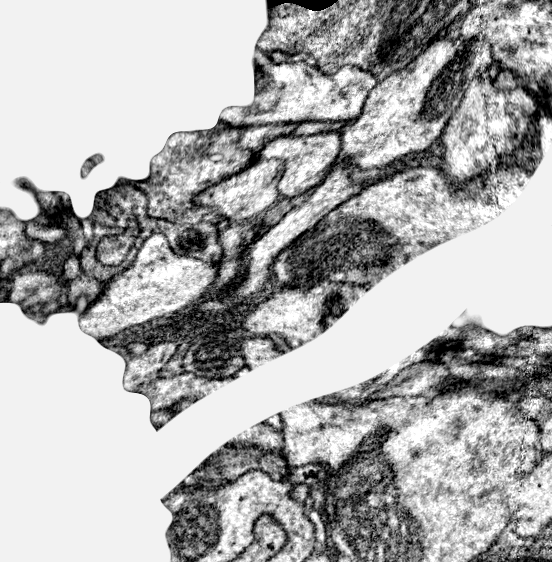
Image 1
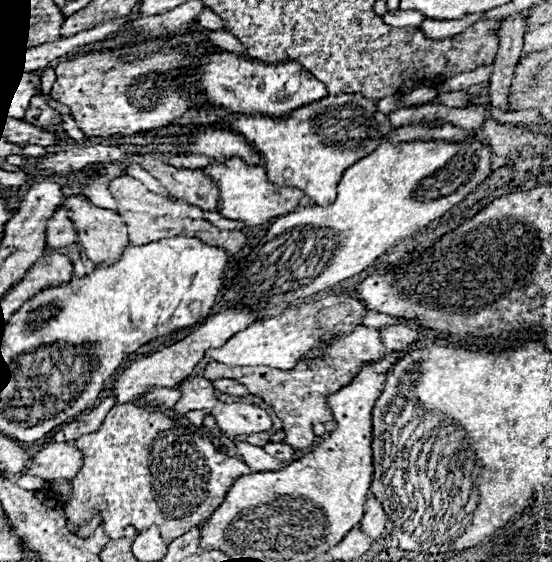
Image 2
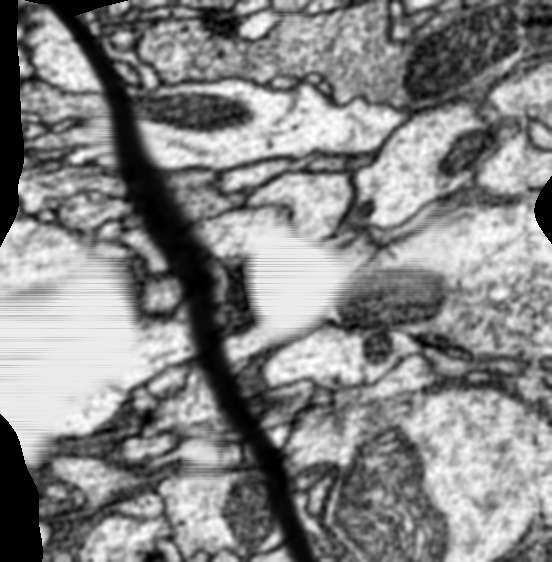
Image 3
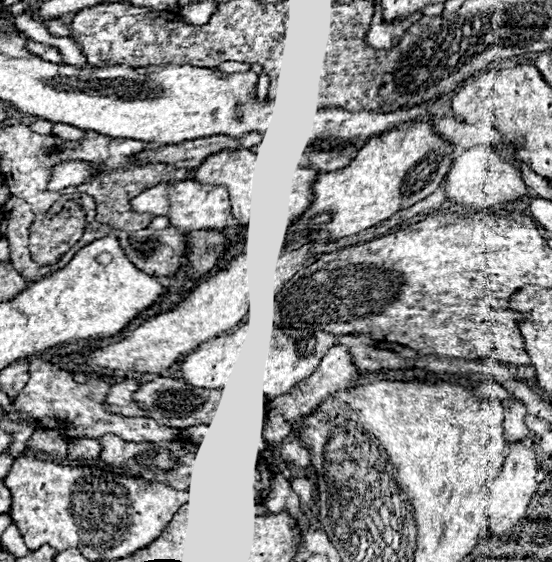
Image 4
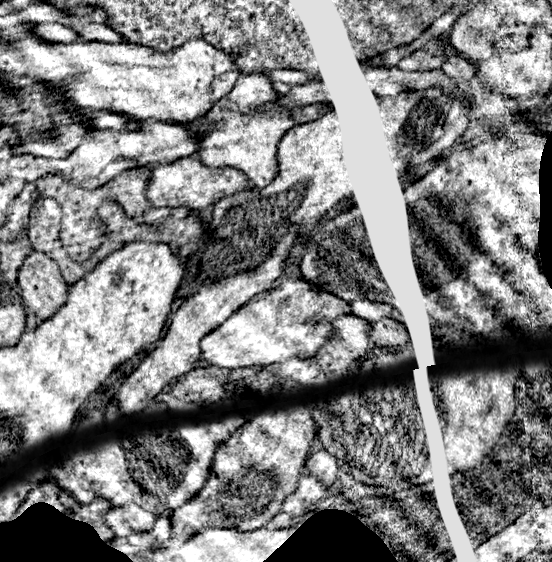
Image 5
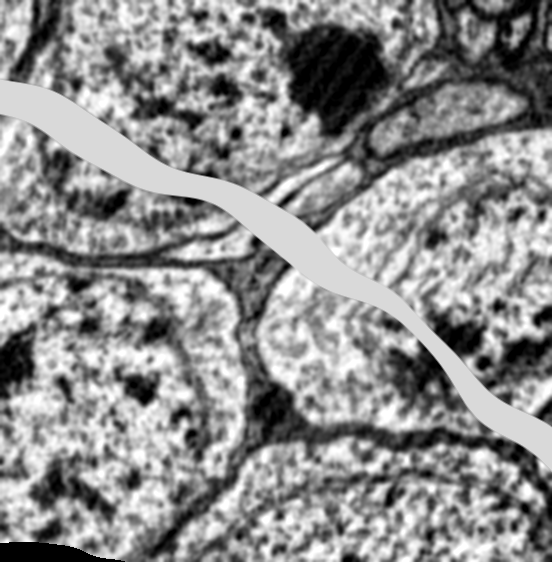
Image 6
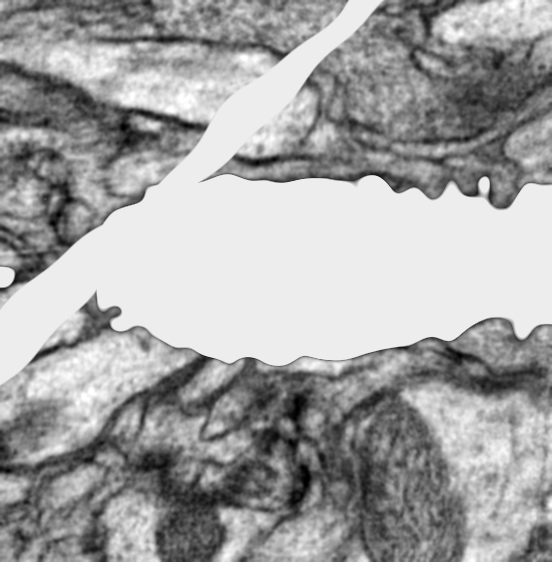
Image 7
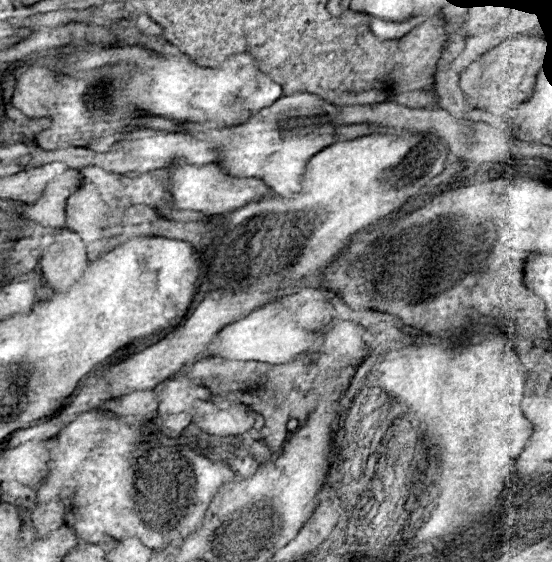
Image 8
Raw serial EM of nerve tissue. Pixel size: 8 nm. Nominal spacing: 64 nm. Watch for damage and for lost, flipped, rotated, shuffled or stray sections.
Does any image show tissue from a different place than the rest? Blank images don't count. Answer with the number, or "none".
6

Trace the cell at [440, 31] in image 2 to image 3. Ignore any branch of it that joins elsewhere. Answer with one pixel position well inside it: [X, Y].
[401, 27]

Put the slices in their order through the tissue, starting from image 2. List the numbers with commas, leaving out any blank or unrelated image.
2, 8, 5, 7, 4, 3, 1

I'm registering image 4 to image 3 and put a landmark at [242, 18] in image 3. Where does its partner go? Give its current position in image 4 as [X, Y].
[185, 5]

